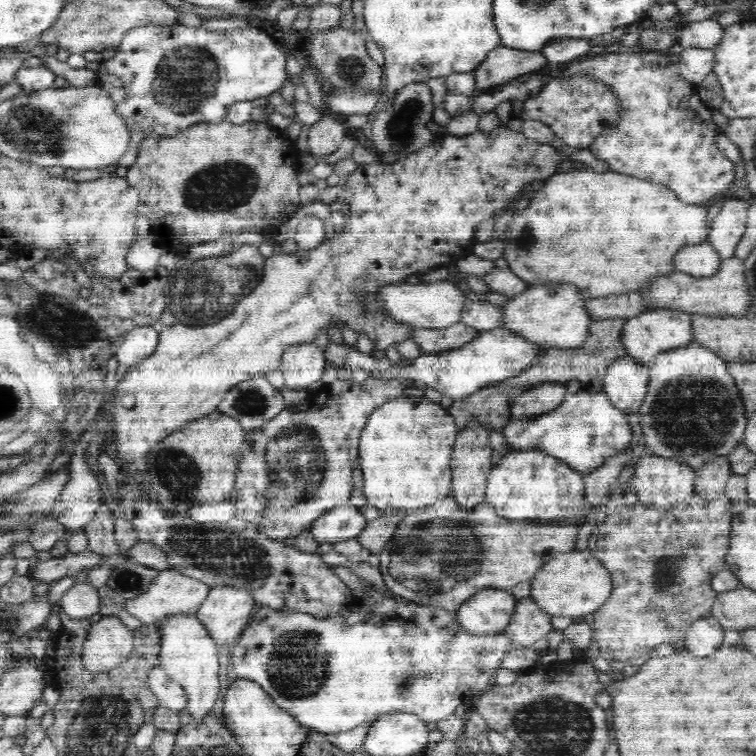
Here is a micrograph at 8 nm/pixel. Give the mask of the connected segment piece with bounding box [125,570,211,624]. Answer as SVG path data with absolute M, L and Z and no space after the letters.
M160 571L158 580L152 586L148 587L146 592L143 592L134 600L126 601L125 610L135 615L144 624L159 622L180 613L194 615L194 612L206 600L210 589L206 584L187 578L178 571Z

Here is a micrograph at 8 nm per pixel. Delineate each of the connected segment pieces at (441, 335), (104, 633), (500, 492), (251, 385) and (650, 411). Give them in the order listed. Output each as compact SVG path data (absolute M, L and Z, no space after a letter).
M458 322L449 328L417 328L414 342L425 353L441 353L462 348L469 342L476 341L482 332L471 328L464 322Z
M102 617L90 626L82 659L93 672L107 671L123 660L130 648L131 630L118 617Z
M542 449L502 450L502 458L492 465L486 476L484 497L499 517L510 522L538 523L538 526L544 527L560 527L560 524L576 527L576 522L584 520L594 510L593 504L587 499L585 486L584 474Z
M257 375L233 386L217 410L239 420L246 432L259 428L287 405L280 389L274 388L265 375Z
M692 341L687 345L659 352L649 363L650 380L646 396L633 414L638 418L638 428L642 437L642 446L647 454L675 460L694 470L700 470L705 464L718 457L727 457L738 445L743 444L748 409L737 381L730 373L730 362L720 353L714 352L704 344Z

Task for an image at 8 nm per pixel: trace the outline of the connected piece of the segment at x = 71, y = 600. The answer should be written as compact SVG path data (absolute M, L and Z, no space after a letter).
M90 578L78 582L64 592L61 598L63 608L72 618L91 616L98 612L100 606L98 587L90 583Z

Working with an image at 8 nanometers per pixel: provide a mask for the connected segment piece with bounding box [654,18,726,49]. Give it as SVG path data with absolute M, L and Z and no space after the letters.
M715 18L700 22L688 22L688 26L682 24L682 30L678 30L680 23L672 20L655 21L654 26L658 28L672 26L676 33L680 35L678 43L684 48L715 49L723 41L722 37L725 35L726 30Z

